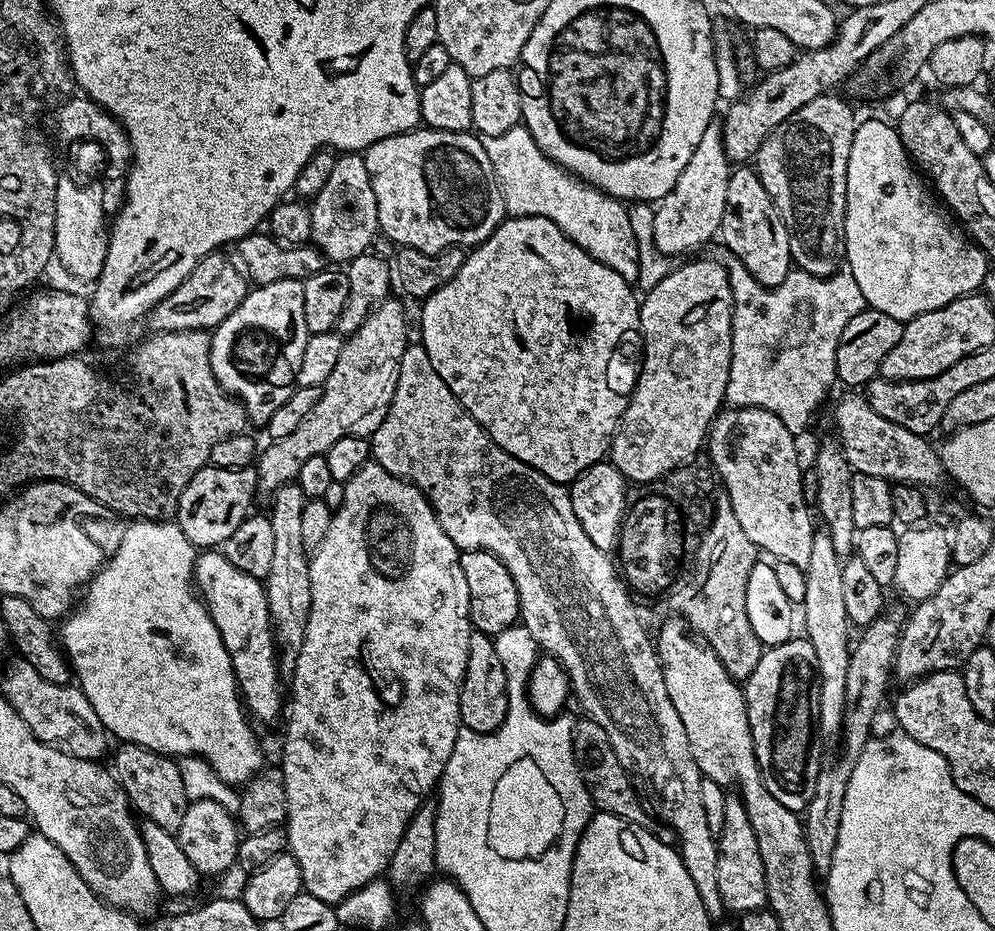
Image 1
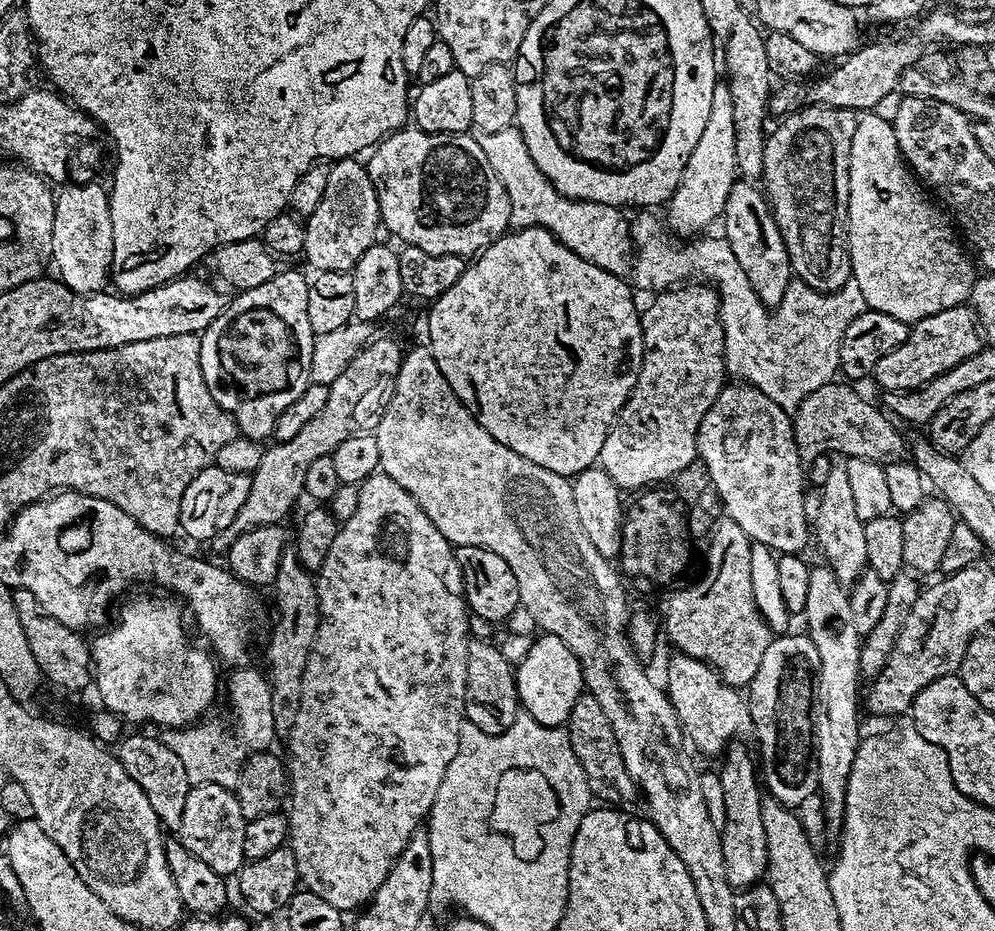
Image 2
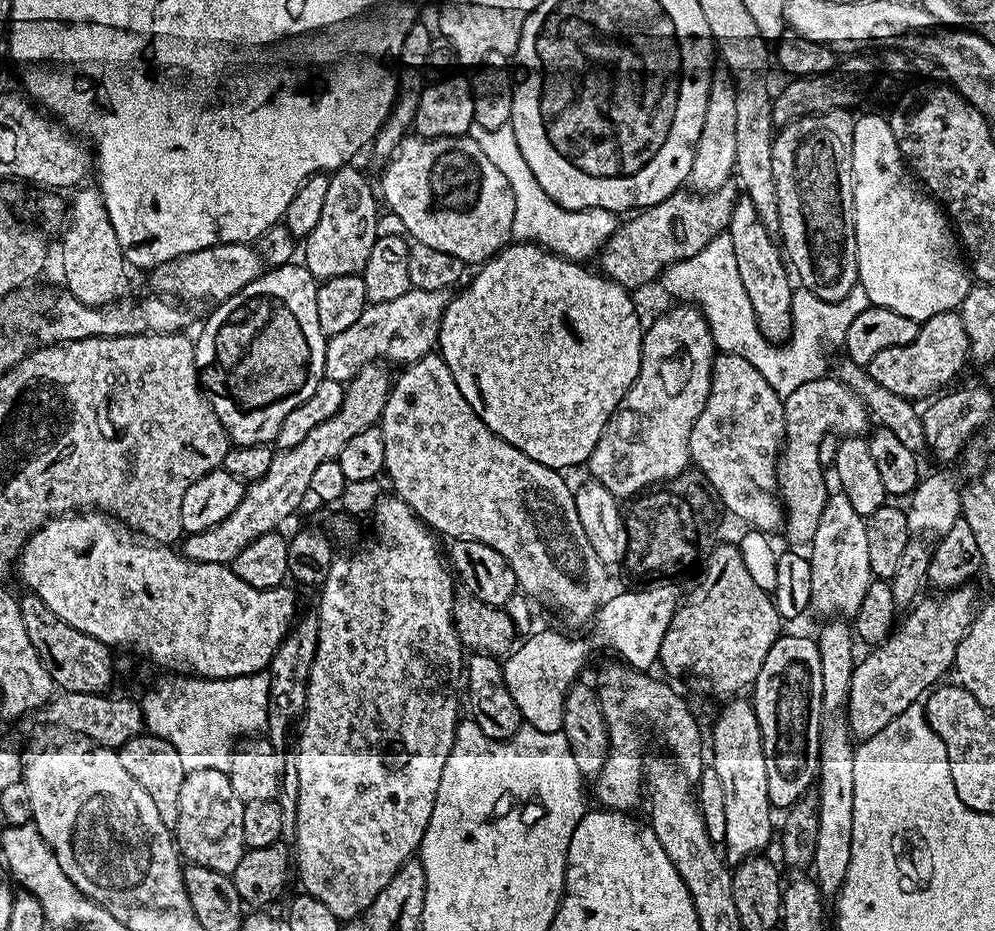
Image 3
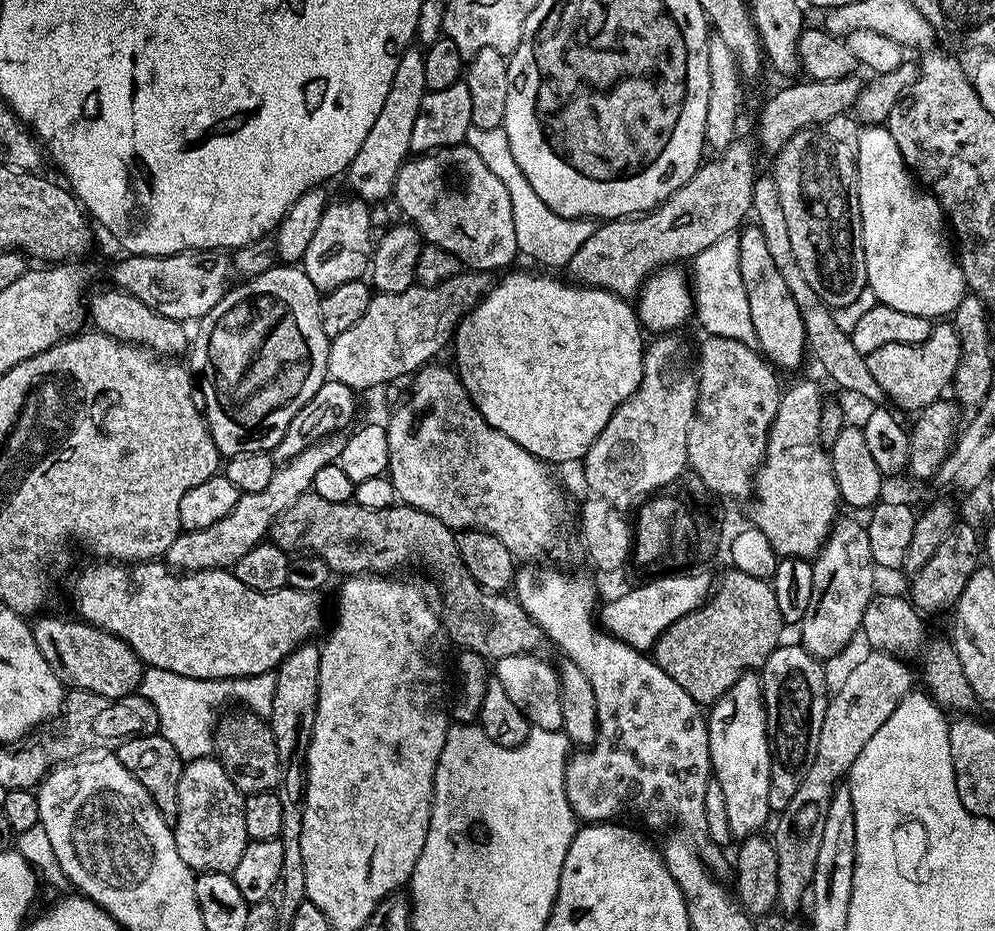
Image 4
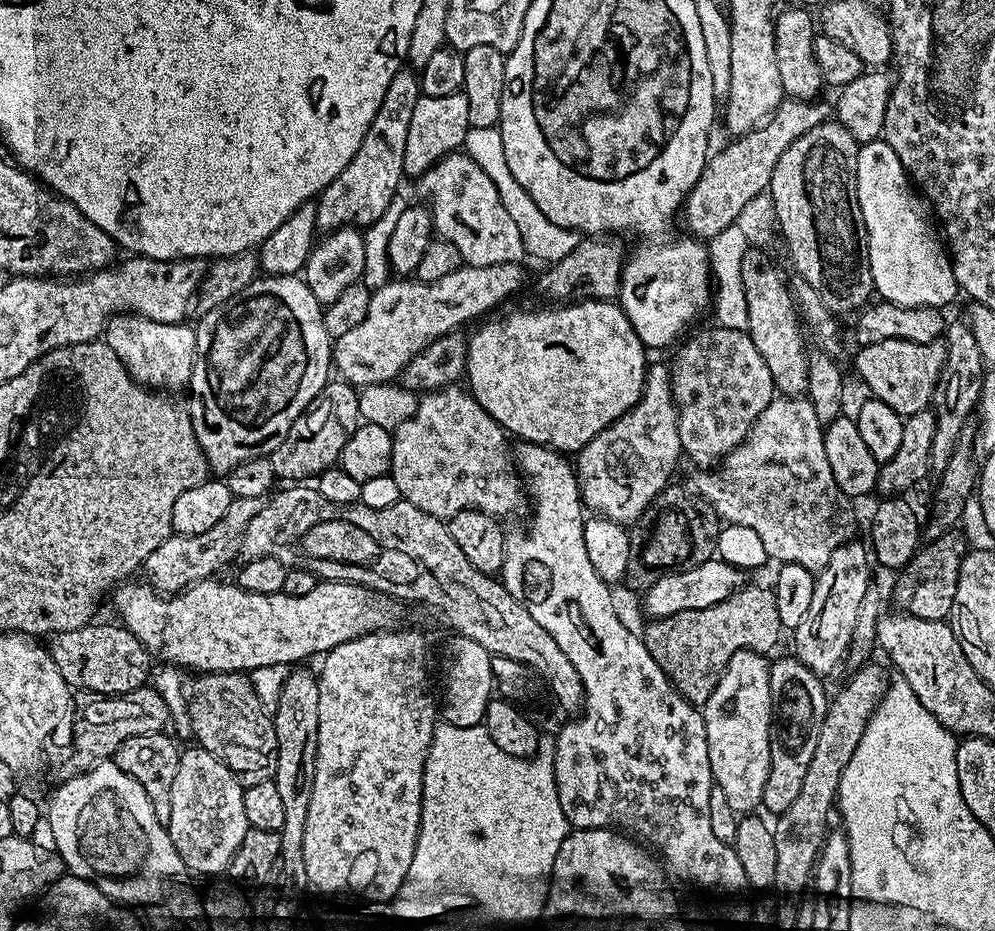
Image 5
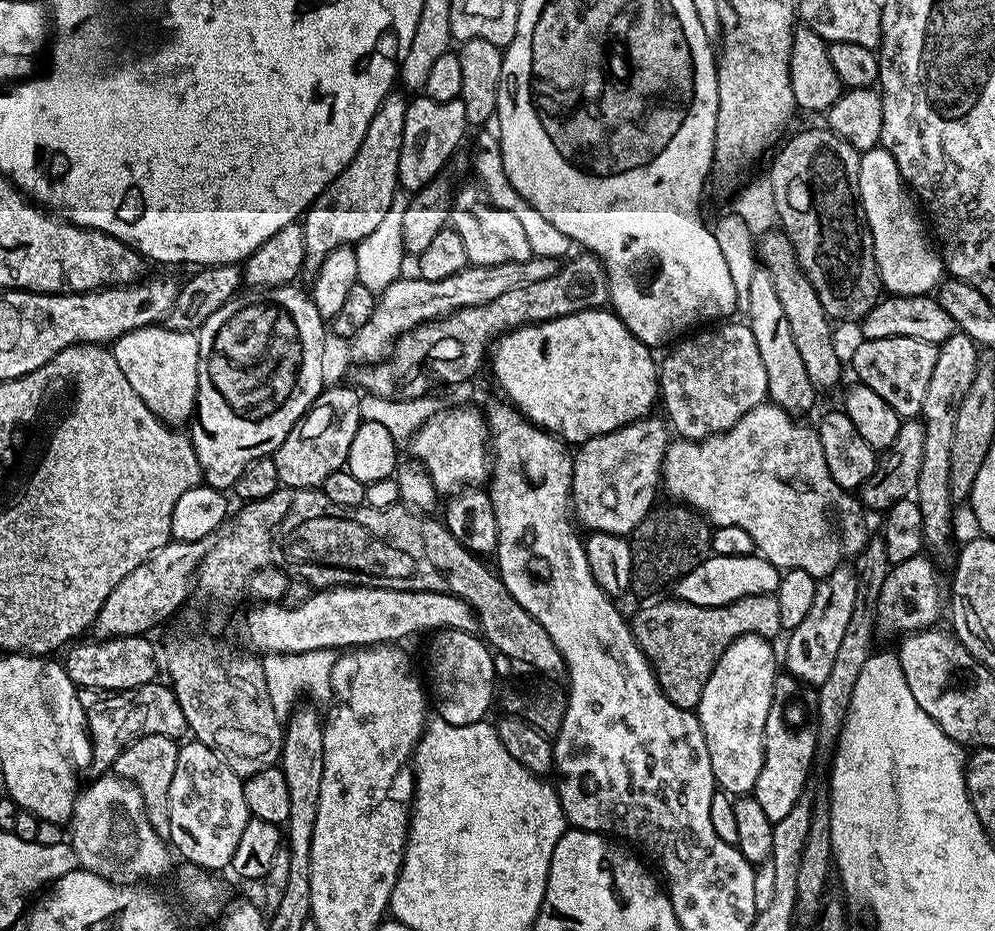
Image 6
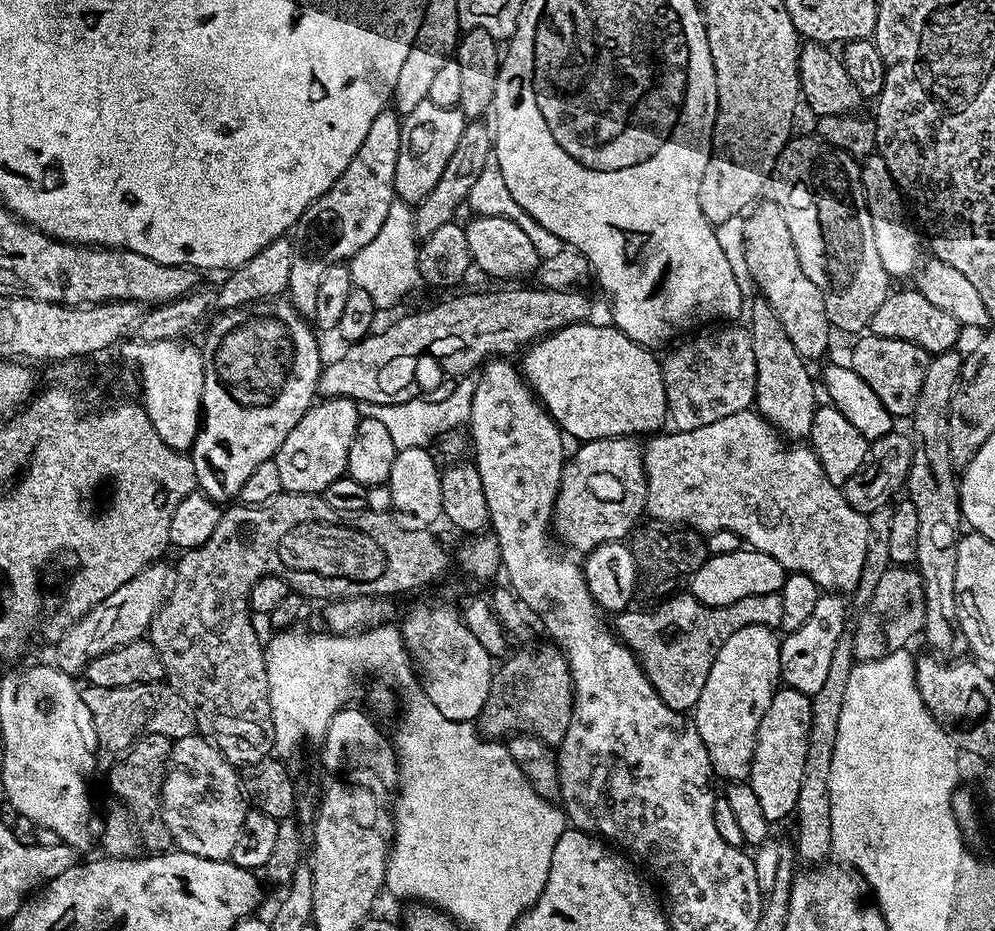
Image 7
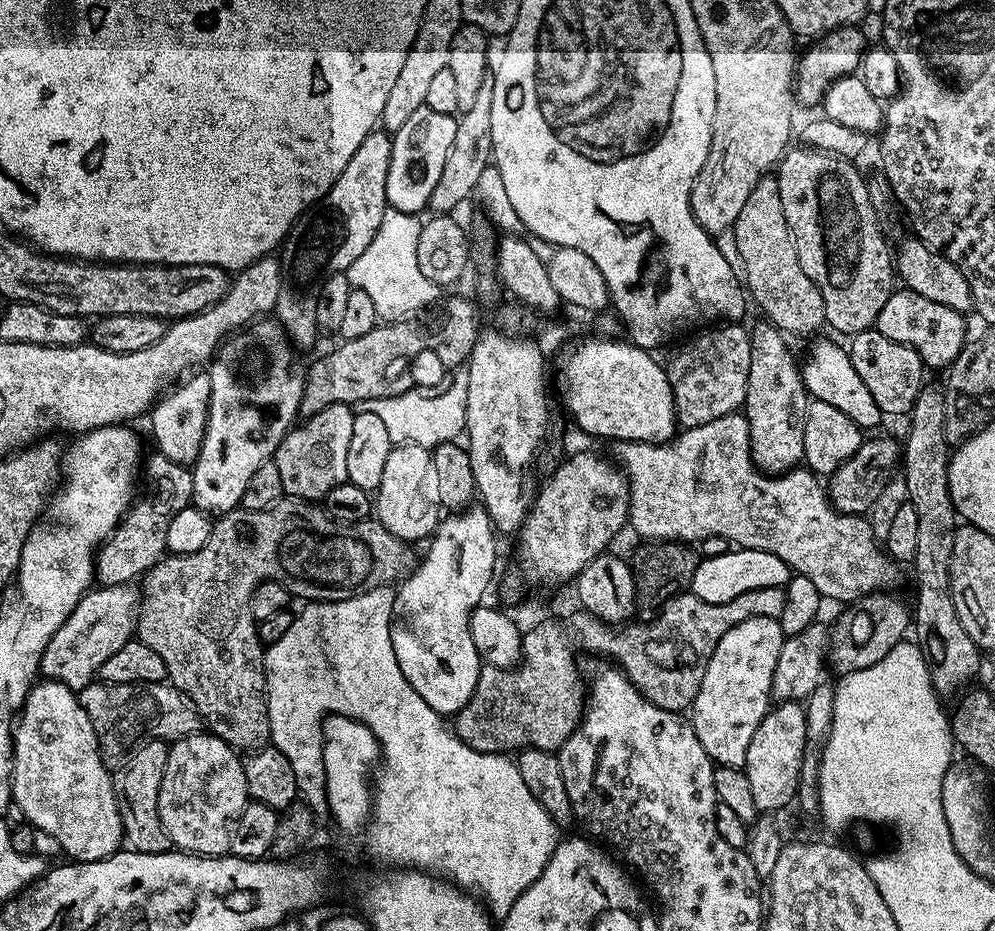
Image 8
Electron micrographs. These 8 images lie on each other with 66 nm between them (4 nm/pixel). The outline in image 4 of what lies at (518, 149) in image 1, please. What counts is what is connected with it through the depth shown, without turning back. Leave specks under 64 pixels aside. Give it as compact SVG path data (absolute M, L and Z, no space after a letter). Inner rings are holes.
M471 126L467 130L465 143L469 148L475 150L475 153L482 158L482 162L494 174L497 174L499 180L507 187L507 193L510 194L511 214L514 221L514 232L517 251L522 255L550 268L567 267L567 264L577 253L579 246L590 238L595 230L595 223L590 220L566 219L552 210L539 198L534 188L525 175L522 174L521 168L514 160L510 153L509 139L503 127L494 130L479 129Z

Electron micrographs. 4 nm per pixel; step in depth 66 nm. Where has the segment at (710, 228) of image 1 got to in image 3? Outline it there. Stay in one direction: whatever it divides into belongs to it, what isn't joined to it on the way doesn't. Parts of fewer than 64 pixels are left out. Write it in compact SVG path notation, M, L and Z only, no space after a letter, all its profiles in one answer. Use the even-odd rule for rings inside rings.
M725 66L712 69L712 81L706 98L706 114L702 122L702 134L696 143L690 184L697 193L713 192L733 179L737 149L737 95L735 78Z

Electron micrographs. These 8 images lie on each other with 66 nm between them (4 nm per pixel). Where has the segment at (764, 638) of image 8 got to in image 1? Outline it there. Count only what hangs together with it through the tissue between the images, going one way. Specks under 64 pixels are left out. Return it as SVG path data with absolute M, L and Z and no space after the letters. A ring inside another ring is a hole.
M729 794L726 798L726 822L718 834L718 894L722 894L722 902L729 913L743 914L759 912L768 903L766 890L766 874L762 866L762 854L758 854L758 838L754 838L754 826L750 826L750 814L746 814L746 806L739 795Z

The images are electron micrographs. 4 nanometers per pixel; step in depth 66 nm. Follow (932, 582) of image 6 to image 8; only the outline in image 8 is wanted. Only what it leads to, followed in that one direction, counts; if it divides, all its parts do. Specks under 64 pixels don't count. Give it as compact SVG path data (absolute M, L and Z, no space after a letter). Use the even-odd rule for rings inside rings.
M877 590L871 596L866 596L862 600L849 603L848 608L836 620L836 625L830 628L830 643L828 646L827 663L836 671L837 677L845 676L851 672L858 670L866 670L866 666L874 666L874 662L882 662L882 658L886 658L886 654L890 654L890 650L894 650L894 646L905 643L907 634L910 632L910 625L913 623L914 616L910 611L910 604L903 600L900 596L895 596L895 591Z

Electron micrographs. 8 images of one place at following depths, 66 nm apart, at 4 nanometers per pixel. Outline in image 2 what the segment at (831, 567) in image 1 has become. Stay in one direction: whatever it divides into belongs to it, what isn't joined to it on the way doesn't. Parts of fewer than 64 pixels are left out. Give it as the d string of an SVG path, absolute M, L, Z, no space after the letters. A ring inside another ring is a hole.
M823 562L817 564L817 568L815 565L808 569L810 587L806 594L802 619L808 623L806 635L814 642L814 650L818 650L820 659L816 675L816 698L812 702L812 739L818 762L820 783L818 796L819 799L824 799L824 824L828 827L829 834L836 838L844 830L848 779L862 739L860 733L862 638L854 626L854 617L850 611L849 589L841 584L834 570L827 564Z

